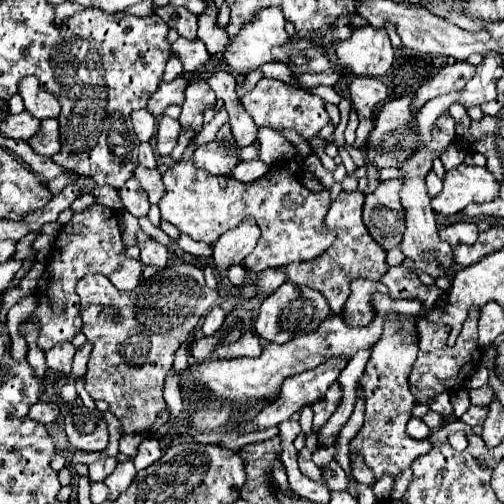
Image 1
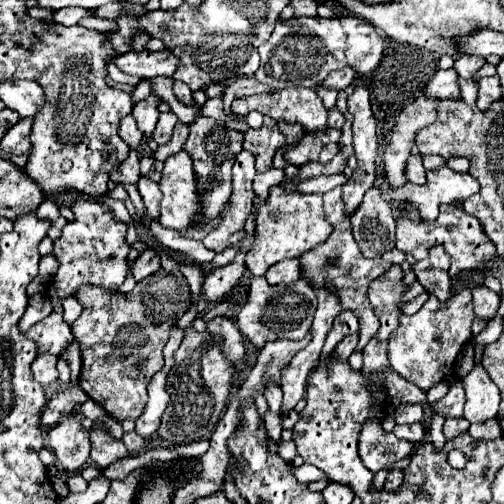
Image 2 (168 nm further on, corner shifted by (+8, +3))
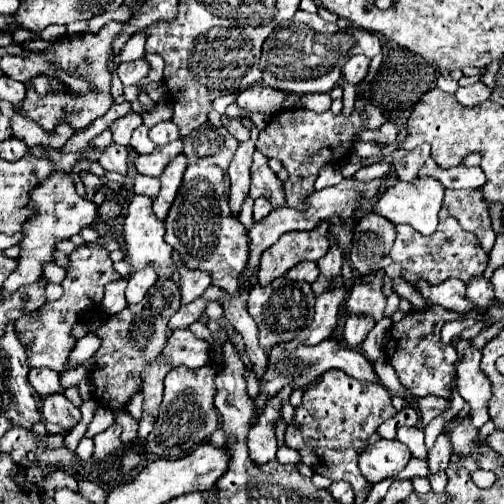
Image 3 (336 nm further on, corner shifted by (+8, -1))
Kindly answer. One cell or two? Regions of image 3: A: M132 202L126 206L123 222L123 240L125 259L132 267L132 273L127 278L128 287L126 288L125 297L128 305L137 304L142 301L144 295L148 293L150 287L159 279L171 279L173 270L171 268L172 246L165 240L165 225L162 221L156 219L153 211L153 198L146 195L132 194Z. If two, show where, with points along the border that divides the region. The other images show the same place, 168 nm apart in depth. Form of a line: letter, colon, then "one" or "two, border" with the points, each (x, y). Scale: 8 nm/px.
A: two, border (132, 270), (137, 270), (150, 264), (157, 270), (159, 278)

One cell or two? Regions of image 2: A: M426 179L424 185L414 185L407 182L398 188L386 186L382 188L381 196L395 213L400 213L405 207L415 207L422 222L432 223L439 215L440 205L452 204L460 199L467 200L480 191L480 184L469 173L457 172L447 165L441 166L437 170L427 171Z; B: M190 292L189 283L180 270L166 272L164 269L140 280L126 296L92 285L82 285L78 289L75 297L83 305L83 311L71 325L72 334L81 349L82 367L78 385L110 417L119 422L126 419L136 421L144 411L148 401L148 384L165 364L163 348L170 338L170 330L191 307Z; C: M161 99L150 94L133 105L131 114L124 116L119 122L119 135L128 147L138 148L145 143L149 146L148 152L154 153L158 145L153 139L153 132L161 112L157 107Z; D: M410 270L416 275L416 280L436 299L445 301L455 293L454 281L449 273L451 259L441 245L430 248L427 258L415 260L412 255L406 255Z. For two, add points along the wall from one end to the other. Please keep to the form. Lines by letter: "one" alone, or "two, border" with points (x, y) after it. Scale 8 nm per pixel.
A: one
B: one
C: two, border (132, 113), (131, 115), (136, 122), (136, 127), (141, 132), (144, 142)
D: one

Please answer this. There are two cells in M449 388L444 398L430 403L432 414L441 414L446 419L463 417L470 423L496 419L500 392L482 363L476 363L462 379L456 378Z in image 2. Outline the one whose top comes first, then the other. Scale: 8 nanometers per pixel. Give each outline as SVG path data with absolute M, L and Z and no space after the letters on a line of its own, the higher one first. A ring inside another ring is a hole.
M476 363L461 381L466 395L463 418L470 423L496 419L501 401L500 392L482 363Z
M456 378L449 386L448 394L438 402L430 403L432 414L441 414L444 418L461 418L464 413L466 395L461 379Z

